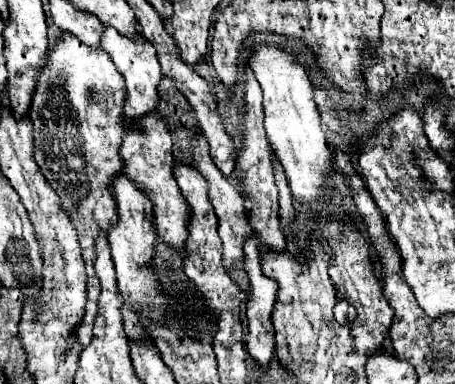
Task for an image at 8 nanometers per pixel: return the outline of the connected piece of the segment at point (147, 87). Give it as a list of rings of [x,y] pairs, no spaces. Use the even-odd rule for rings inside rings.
[[[106,26],[106,32],[102,36],[102,48],[112,56],[112,62],[116,64],[116,70],[124,76],[126,80],[126,88],[128,88],[128,100],[124,106],[124,114],[126,120],[132,122],[132,128],[140,130],[140,118],[152,114],[158,110],[158,82],[162,78],[162,70],[160,70],[160,62],[156,56],[156,50],[152,44],[148,44],[142,36],[140,40],[130,40],[126,36],[120,36],[120,32],[116,32],[114,28]]]

